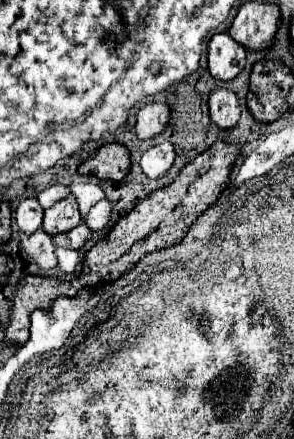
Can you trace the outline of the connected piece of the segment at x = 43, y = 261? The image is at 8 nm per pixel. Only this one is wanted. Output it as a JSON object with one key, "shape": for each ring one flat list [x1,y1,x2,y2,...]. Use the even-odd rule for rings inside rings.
{"shape":[[41,228,33,234,19,234,19,242,23,246,23,250,33,258,33,262,37,262,39,268,47,270,47,268,55,268,57,266,57,258,53,254,53,242,51,236,47,232,43,232]]}

